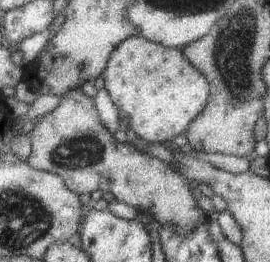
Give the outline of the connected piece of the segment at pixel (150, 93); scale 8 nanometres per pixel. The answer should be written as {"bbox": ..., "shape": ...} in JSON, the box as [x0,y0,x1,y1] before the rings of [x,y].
{"bbox":[101,36,209,144],"shape":[[[132,36],[121,41],[106,62],[101,77],[109,100],[122,117],[129,117],[129,129],[147,144],[163,144],[182,134],[199,117],[209,96],[208,82],[184,58],[179,49]]]}

